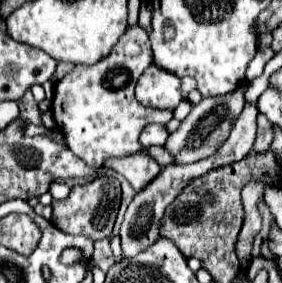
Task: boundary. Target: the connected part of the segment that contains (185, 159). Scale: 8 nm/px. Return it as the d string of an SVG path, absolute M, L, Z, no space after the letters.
M241 84L233 94L225 94L219 98L203 98L193 106L189 116L181 122L181 126L169 136L165 142L165 150L173 156L173 164L193 164L197 160L209 158L219 150L219 146L227 140L235 120L243 110L243 92L247 84Z

